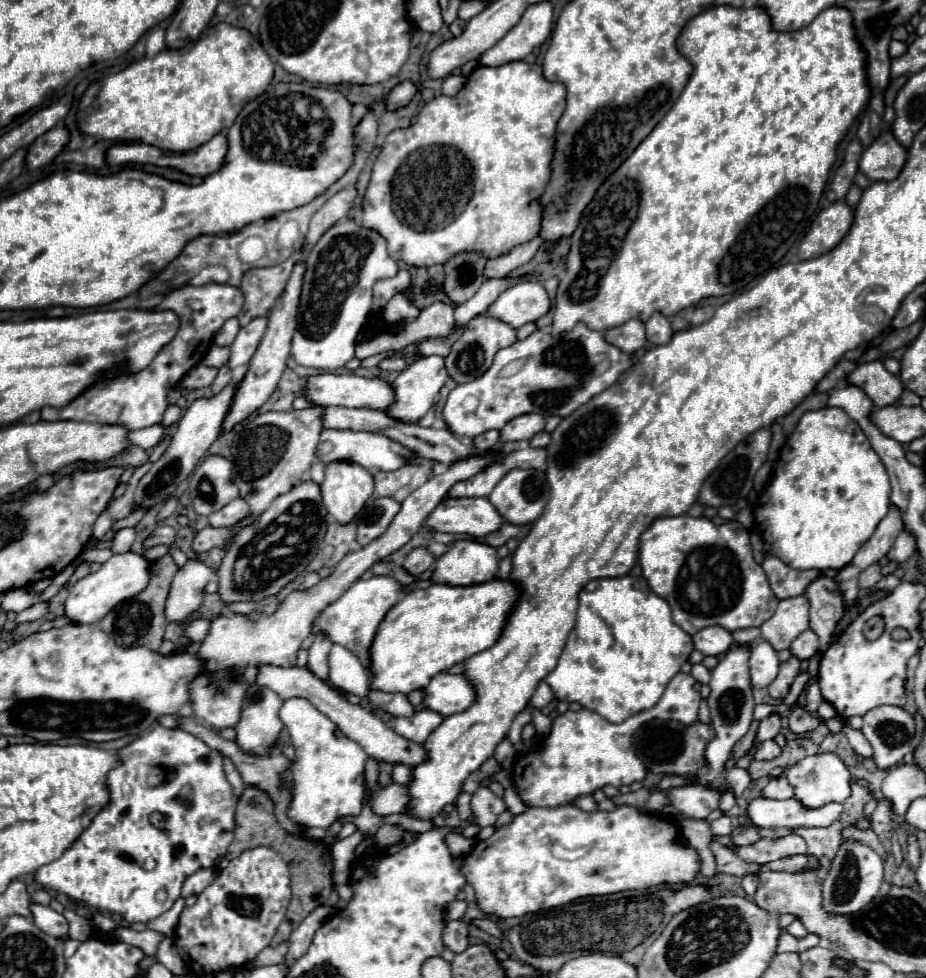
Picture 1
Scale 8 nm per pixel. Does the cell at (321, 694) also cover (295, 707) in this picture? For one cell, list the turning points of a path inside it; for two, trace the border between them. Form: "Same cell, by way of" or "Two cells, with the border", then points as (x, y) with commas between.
Two cells, with the border (284, 701), (294, 697), (309, 700), (319, 712), (328, 716), (337, 724), (339, 730), (345, 736), (357, 742), (369, 758)

